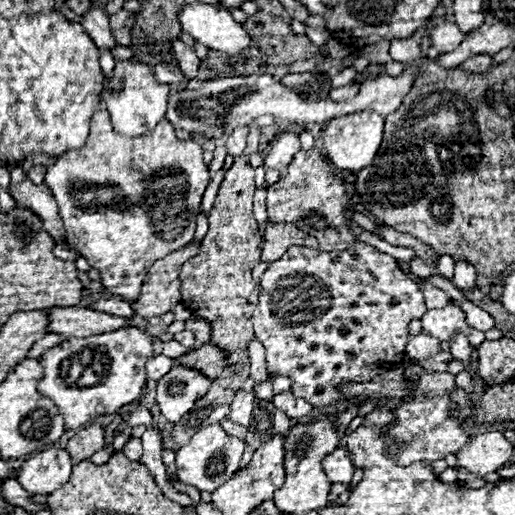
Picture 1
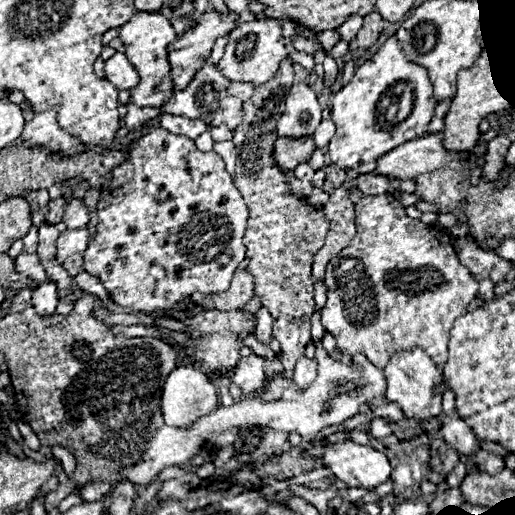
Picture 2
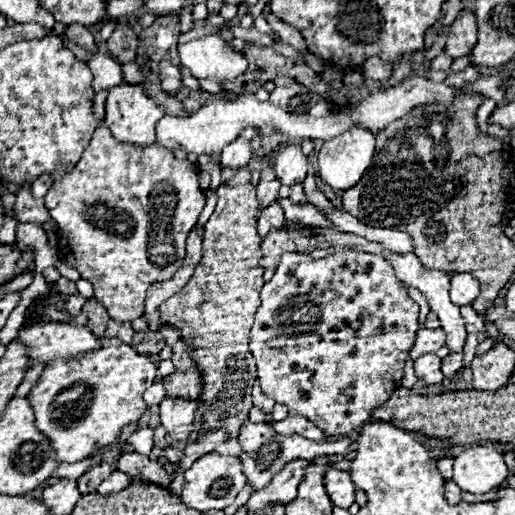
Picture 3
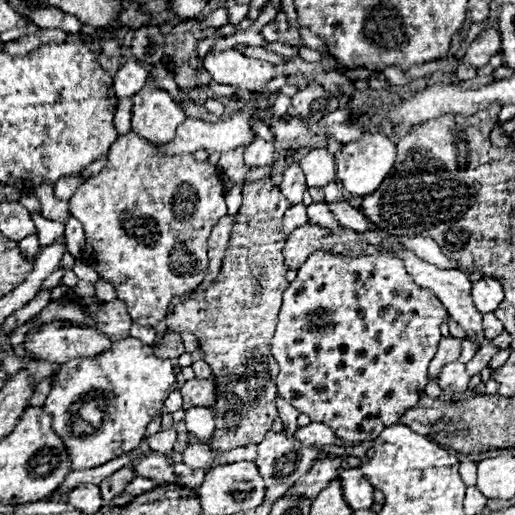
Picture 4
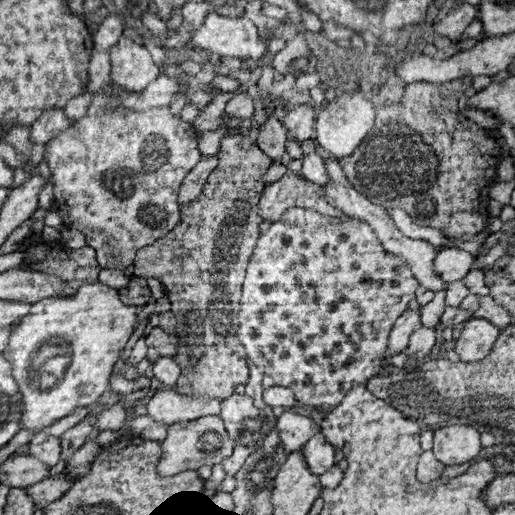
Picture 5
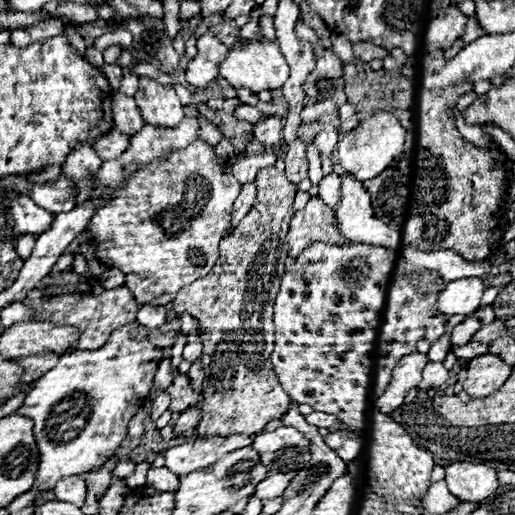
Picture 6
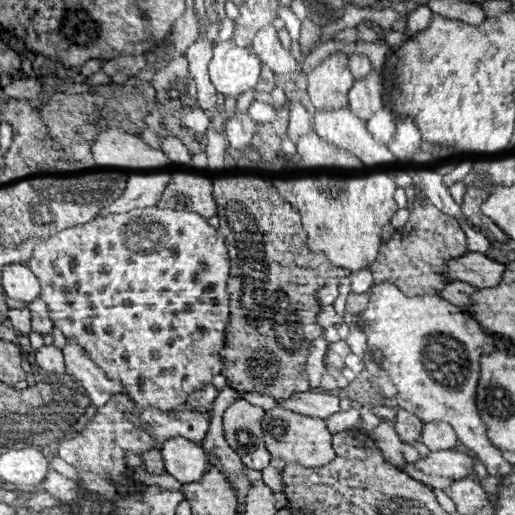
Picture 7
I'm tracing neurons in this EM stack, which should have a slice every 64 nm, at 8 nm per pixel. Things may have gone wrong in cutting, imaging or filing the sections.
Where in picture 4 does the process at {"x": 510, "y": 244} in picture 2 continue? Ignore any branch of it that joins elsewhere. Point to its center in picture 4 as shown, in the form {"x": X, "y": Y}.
{"x": 30, "y": 247}

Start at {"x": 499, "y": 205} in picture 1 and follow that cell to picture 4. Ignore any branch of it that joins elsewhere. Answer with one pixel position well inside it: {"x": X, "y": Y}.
{"x": 450, "y": 184}

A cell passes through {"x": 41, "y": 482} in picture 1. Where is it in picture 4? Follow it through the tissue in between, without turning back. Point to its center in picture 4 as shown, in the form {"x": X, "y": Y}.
{"x": 87, "y": 497}

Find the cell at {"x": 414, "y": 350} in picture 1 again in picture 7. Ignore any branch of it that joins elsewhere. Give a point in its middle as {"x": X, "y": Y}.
{"x": 49, "y": 359}

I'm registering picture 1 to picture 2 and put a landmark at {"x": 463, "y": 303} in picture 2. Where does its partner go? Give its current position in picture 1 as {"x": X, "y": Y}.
{"x": 68, "y": 164}

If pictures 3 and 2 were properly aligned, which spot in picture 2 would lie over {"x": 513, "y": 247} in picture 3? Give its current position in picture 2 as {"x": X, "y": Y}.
{"x": 1, "y": 348}

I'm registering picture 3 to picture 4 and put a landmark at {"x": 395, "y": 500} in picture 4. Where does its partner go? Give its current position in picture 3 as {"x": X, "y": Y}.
{"x": 374, "y": 495}

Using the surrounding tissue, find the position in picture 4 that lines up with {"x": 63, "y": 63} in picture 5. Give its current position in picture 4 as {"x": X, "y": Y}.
{"x": 86, "y": 121}

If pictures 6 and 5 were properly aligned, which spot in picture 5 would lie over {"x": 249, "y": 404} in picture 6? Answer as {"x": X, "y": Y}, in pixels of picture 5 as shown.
{"x": 217, "y": 368}

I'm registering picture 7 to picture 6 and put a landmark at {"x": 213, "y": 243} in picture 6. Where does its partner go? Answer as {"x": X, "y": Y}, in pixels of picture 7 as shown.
{"x": 304, "y": 210}

